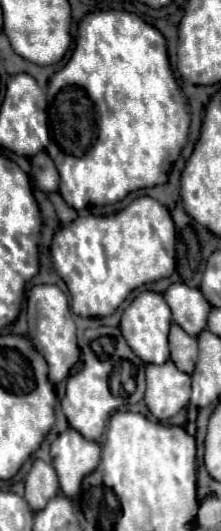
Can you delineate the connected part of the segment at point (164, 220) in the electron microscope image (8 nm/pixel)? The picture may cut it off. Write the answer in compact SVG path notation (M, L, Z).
M143 195L119 213L77 217L73 223L63 225L53 237L51 259L55 271L67 285L72 312L81 317L105 317L111 315L133 289L175 272L175 224L165 205L149 195Z

